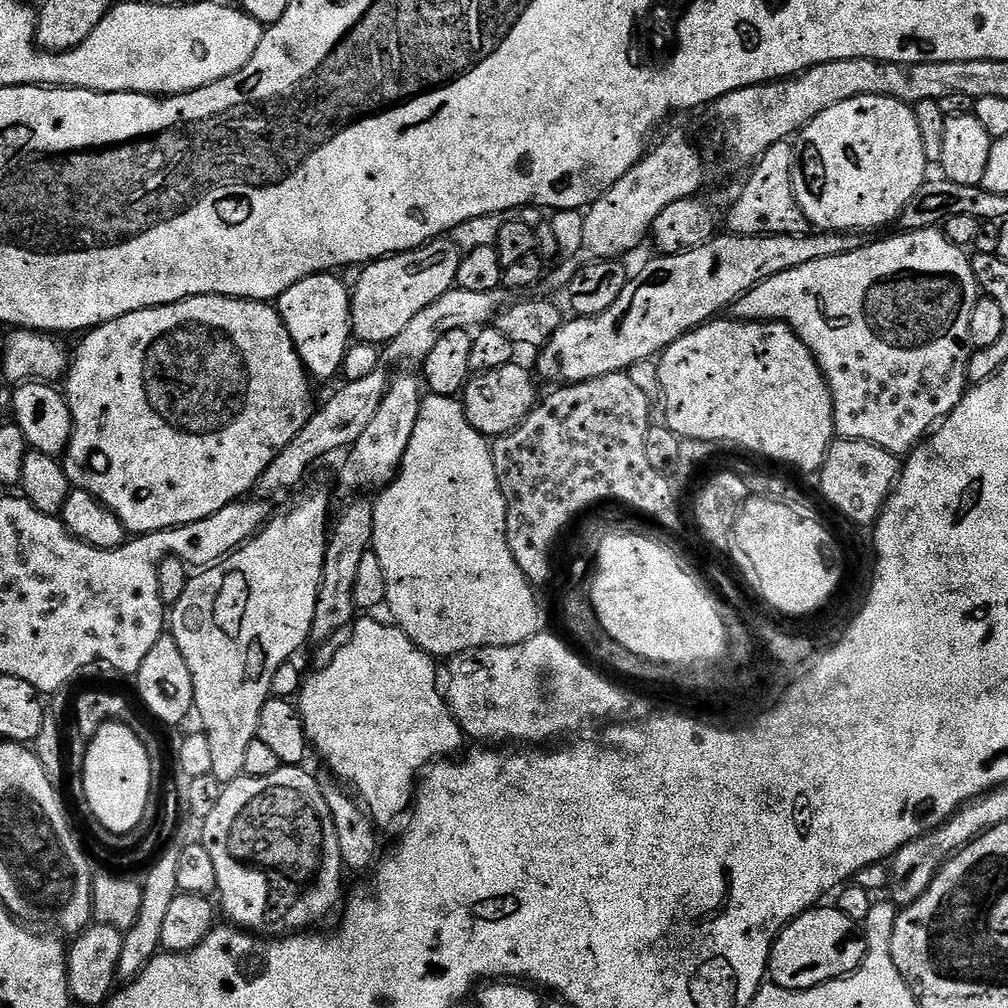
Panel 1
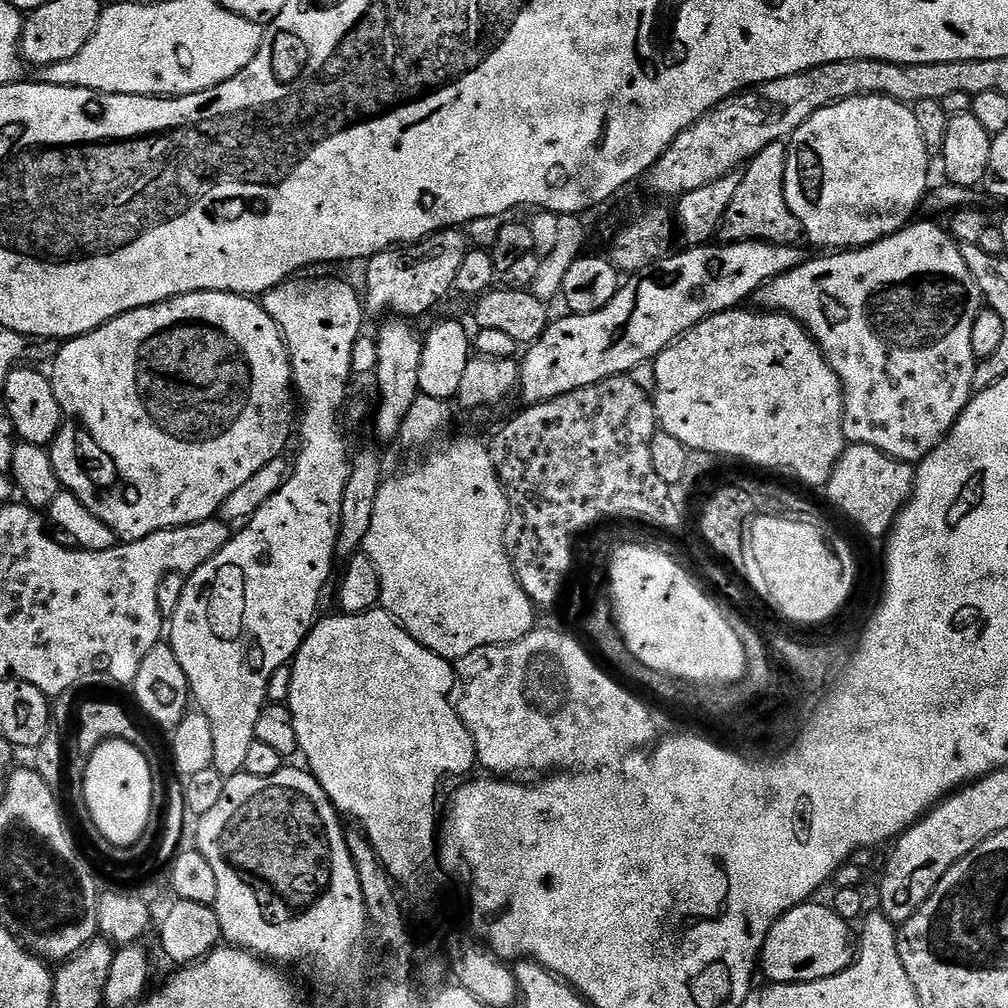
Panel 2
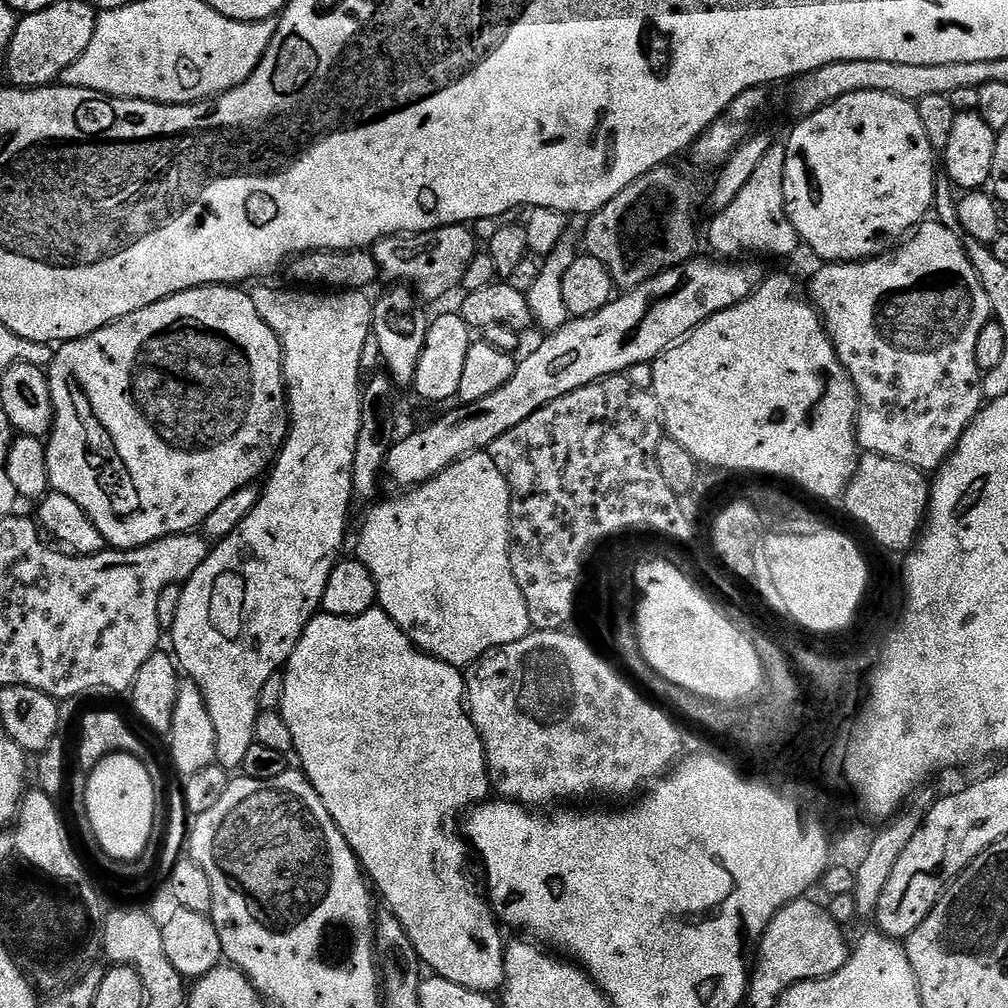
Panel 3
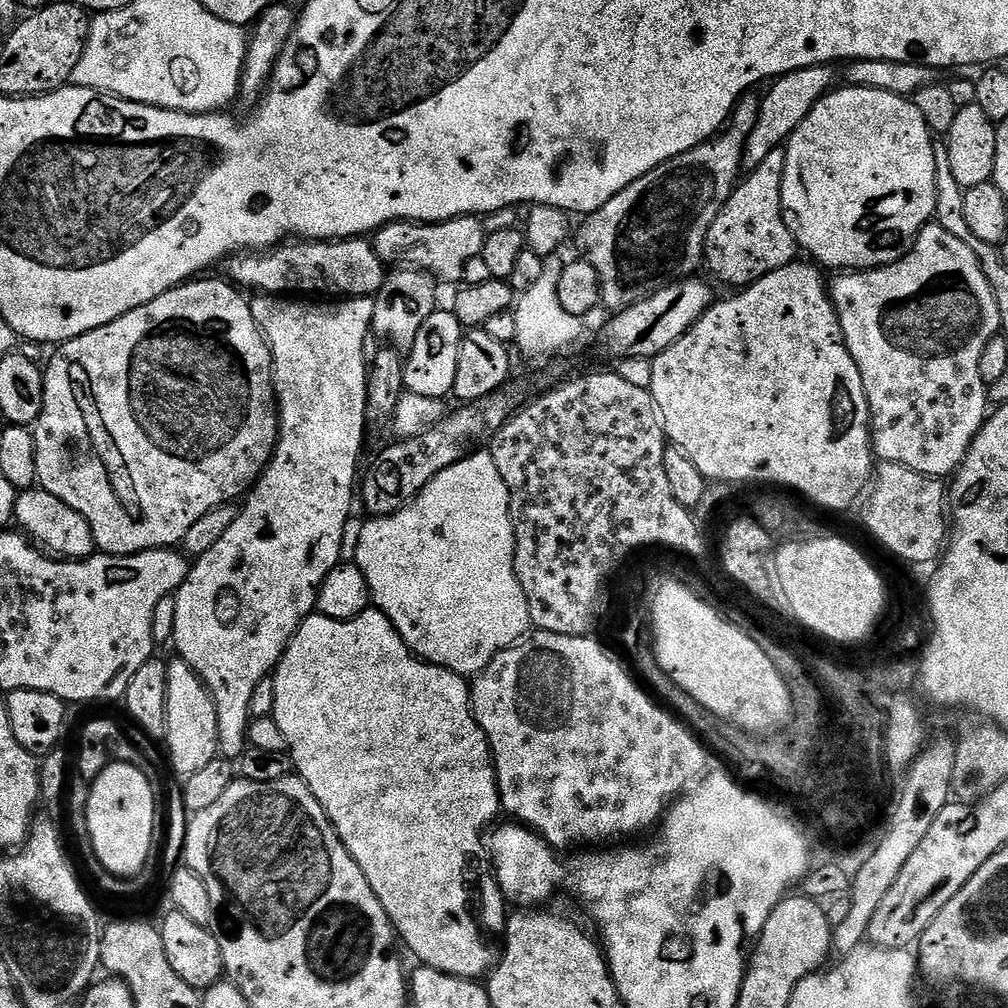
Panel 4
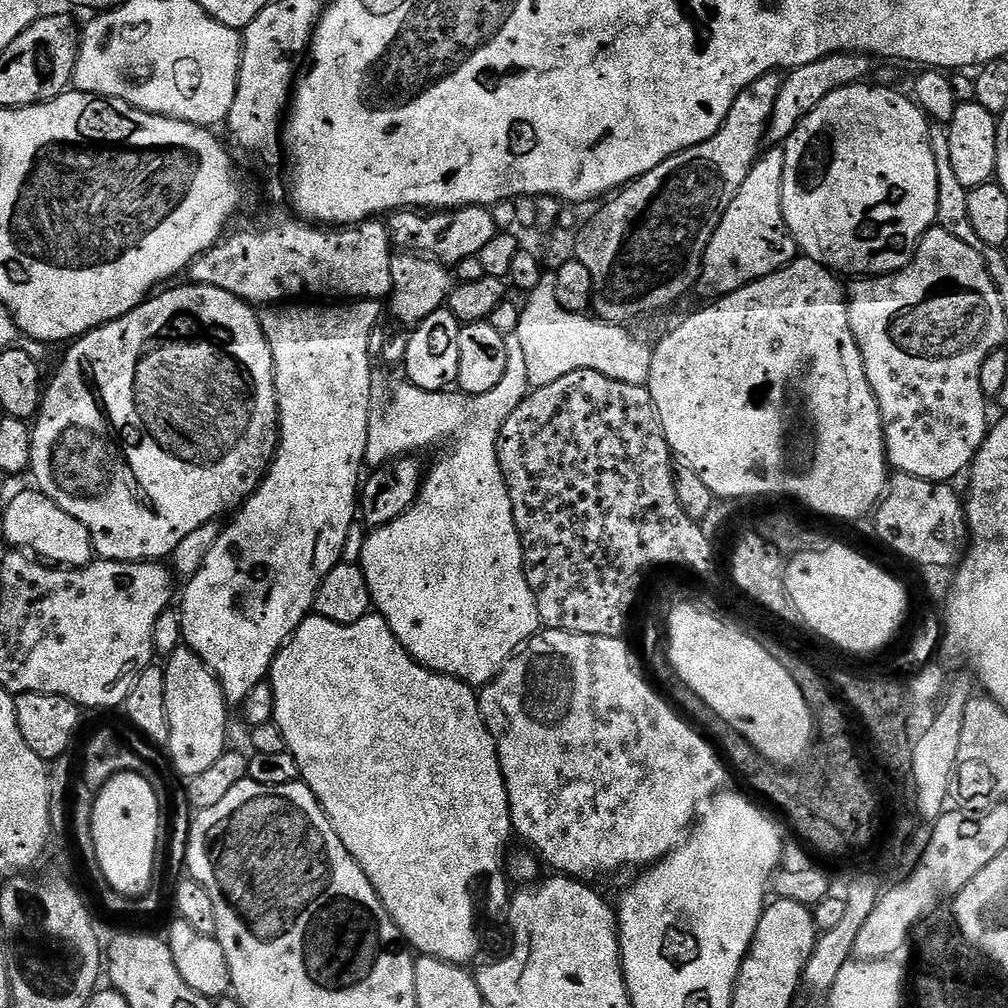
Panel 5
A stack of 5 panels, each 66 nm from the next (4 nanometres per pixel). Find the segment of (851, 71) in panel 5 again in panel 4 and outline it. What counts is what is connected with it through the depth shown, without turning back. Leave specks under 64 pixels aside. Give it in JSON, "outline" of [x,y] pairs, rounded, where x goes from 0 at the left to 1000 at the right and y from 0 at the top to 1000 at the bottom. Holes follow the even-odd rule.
{"outline":[[[809,63],[803,67],[793,67],[787,71],[782,71],[779,75],[765,80],[764,86],[766,86],[766,88],[760,93],[757,92],[754,100],[754,112],[748,121],[748,129],[744,129],[744,137],[738,142],[736,167],[739,172],[744,172],[752,165],[756,165],[757,159],[761,157],[769,147],[781,144],[782,138],[788,133],[788,129],[792,129],[792,125],[804,113],[806,106],[830,82],[830,80],[828,81],[829,69],[828,66],[819,63]]]}

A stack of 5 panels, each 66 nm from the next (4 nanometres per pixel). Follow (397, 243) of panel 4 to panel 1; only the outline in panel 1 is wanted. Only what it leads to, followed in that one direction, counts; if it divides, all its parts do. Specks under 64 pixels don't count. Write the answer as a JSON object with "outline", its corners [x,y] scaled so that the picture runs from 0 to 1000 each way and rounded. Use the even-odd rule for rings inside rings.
{"outline":[[[438,236],[421,242],[418,246],[411,246],[408,250],[393,250],[390,254],[380,254],[356,267],[357,275],[353,278],[353,286],[348,287],[349,295],[349,332],[358,341],[380,343],[385,341],[403,322],[416,312],[438,296],[438,292],[448,289],[452,285],[454,264],[458,249],[448,236]]]}

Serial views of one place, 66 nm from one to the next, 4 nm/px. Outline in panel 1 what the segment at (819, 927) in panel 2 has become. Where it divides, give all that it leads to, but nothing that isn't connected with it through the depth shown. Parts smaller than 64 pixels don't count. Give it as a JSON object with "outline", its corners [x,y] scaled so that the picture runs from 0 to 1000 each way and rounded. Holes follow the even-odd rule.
{"outline":[[[811,899],[783,915],[768,935],[762,951],[765,975],[780,982],[800,982],[842,968],[859,946],[861,937],[850,914],[839,911],[828,899]]]}

